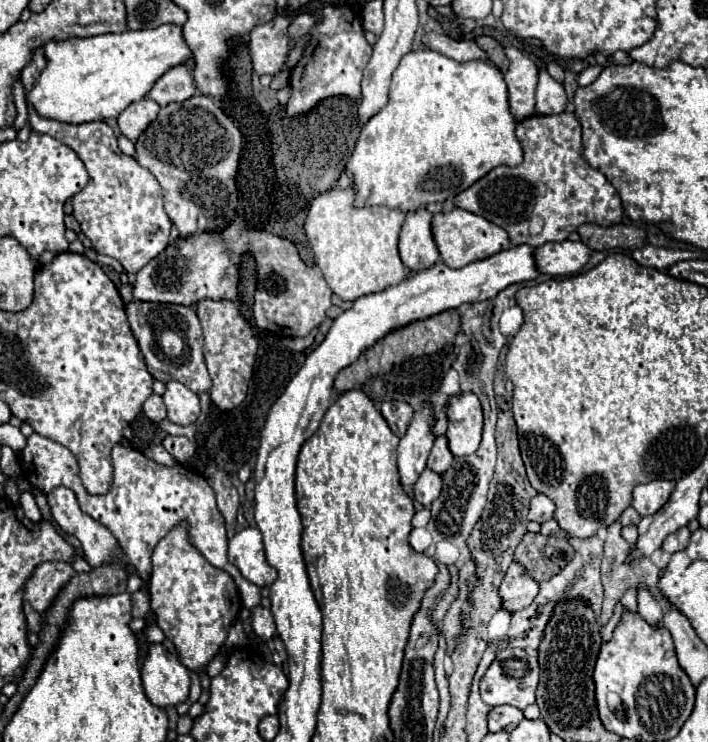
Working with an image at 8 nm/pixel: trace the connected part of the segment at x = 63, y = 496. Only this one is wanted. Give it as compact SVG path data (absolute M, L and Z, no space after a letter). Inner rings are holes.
M59 486L59 488L55 488L55 490L49 492L47 502L49 502L49 506L51 506L53 520L59 524L59 528L61 528L65 534L71 534L71 536L75 536L75 538L81 542L83 552L85 552L85 560L87 560L91 566L99 566L99 564L113 562L113 560L123 558L123 552L121 552L121 548L119 548L115 536L113 536L103 524L99 524L97 520L93 520L91 516L87 516L87 514L81 512L73 490L69 490L69 488L65 488L65 486Z

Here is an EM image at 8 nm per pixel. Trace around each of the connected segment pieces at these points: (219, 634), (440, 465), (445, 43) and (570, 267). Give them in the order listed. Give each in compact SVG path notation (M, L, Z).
M187 526L173 528L157 546L151 556L151 610L157 614L157 626L165 632L179 652L181 664L193 672L205 670L223 646L229 626L237 618L237 590L233 578L211 566L189 542Z
M437 436L435 438L435 444L433 444L433 450L429 454L429 460L427 460L427 466L439 474L443 474L449 466L451 466L451 460L455 456L451 454L449 450L449 444L447 444L447 438L445 436Z
M435 32L427 34L425 40L429 42L431 50L455 60L455 62L471 62L471 60L487 60L489 56L483 48L477 46L473 40L451 40L449 36L439 36Z
M547 242L535 250L535 264L541 274L549 276L567 276L579 272L591 250L583 242Z

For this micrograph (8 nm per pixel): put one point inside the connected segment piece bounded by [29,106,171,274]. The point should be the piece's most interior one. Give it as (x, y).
(121, 211)

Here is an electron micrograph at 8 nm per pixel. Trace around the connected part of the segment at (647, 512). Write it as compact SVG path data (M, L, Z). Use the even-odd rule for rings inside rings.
M653 480L647 484L637 484L633 488L633 508L639 512L639 516L651 516L655 514L671 496L675 484L669 480Z

